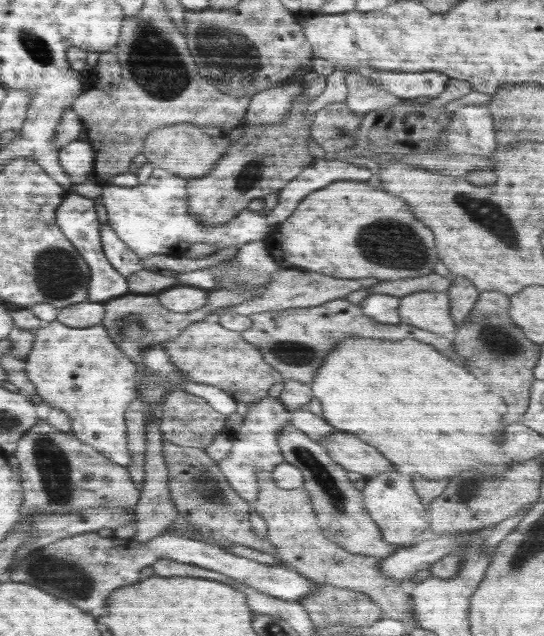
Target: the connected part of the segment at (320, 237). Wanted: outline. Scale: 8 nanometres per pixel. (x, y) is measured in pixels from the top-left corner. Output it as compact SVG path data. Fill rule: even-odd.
M339 180L331 182L328 186L305 196L298 203L292 216L270 232L268 239L265 240L264 243L271 252L273 259L277 262L277 265L285 269L299 268L300 271L310 270L337 279L378 278L383 281L389 281L390 279L413 279L434 273L434 266L436 266L436 263L439 261L439 256L436 252L435 236L432 234L431 229L426 227L423 223L420 223L420 220L416 219L412 214L413 212L410 212L410 204L406 204L398 195L393 195L384 189L368 186L366 182Z

